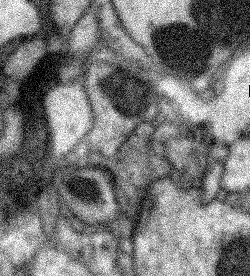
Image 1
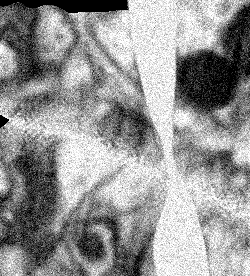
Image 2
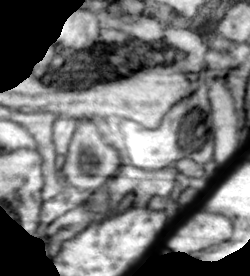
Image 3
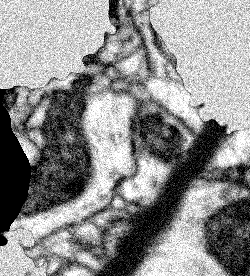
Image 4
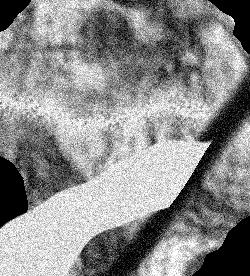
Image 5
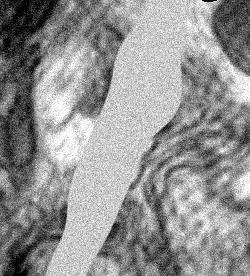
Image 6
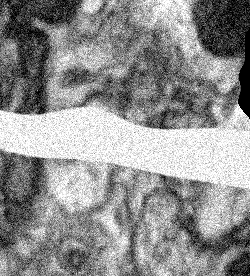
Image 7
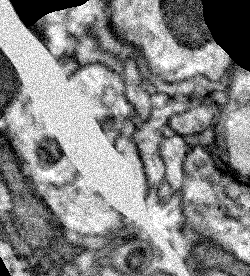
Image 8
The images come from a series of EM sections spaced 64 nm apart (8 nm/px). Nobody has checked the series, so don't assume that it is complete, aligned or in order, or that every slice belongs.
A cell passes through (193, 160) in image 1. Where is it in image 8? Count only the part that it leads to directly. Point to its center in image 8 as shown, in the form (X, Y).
(195, 120)

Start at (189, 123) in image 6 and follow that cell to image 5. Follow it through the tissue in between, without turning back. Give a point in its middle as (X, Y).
(123, 96)

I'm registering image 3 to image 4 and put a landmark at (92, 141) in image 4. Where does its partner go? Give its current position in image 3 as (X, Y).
(143, 79)

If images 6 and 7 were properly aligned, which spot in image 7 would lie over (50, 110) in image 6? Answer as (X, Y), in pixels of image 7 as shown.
(62, 102)

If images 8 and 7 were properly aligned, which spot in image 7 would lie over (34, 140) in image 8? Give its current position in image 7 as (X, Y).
(67, 62)

